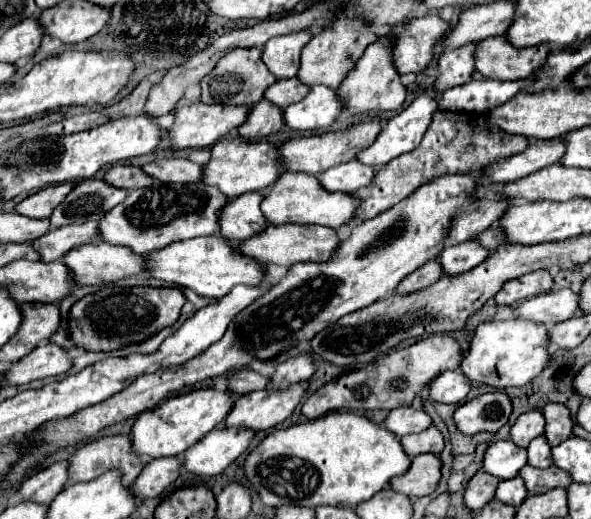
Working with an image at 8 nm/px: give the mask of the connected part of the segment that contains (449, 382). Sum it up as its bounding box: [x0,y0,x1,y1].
[430,371,472,403]

